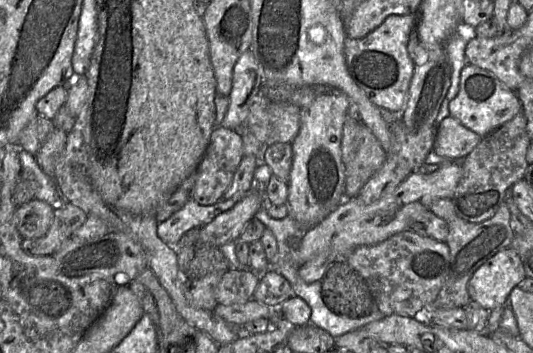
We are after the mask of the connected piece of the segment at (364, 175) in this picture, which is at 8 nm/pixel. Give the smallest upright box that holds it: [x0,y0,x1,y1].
[345,122,386,197]

